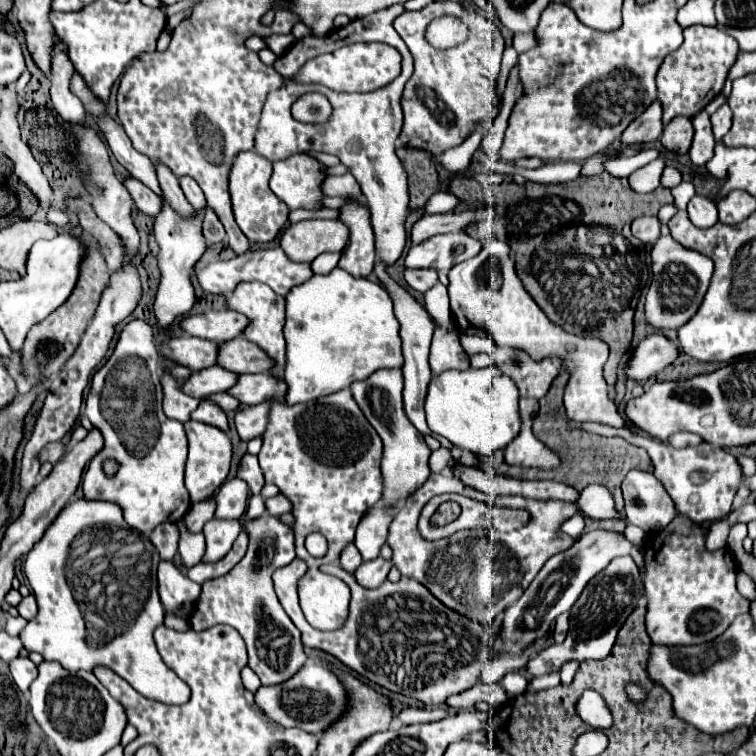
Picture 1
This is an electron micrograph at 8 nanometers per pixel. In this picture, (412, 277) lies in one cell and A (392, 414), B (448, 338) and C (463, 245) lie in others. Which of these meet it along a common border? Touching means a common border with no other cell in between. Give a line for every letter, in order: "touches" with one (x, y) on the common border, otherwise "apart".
A: apart
B: apart
C: touches (423, 268)

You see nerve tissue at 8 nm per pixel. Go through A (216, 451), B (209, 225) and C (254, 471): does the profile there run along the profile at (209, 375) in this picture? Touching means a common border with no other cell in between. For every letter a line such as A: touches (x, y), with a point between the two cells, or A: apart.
A: apart
B: apart
C: apart

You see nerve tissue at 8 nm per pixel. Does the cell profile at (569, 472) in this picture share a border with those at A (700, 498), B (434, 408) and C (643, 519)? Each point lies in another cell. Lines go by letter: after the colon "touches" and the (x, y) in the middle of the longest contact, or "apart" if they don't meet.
A: touches (614, 436)
B: touches (486, 455)
C: touches (626, 475)

